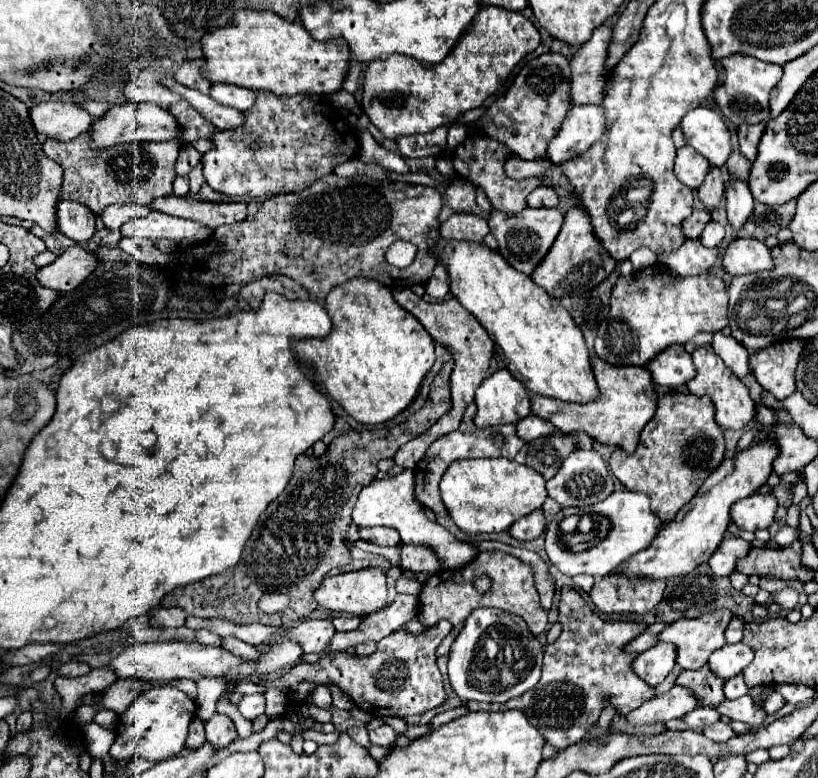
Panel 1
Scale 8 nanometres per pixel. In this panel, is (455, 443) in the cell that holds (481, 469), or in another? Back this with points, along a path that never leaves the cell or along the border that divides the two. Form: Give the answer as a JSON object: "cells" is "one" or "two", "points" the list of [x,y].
{"cells":"two","points":[[447,515],[444,503],[442,502],[441,492],[439,491],[439,483],[452,462],[461,459],[486,458],[509,458],[510,460],[515,460]]}

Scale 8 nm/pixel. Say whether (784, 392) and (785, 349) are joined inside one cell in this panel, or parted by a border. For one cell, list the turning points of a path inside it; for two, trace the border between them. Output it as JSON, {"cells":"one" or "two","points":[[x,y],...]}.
{"cells":"one","points":[[785,366]]}

